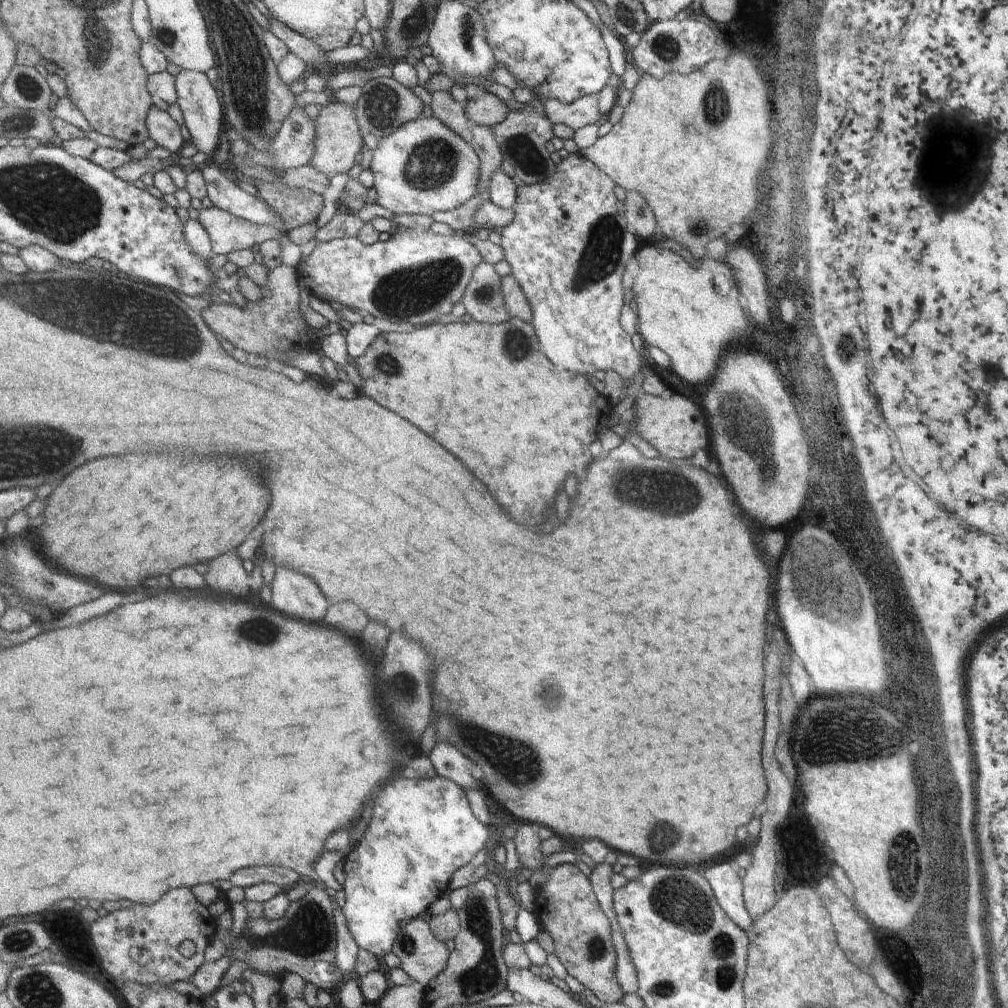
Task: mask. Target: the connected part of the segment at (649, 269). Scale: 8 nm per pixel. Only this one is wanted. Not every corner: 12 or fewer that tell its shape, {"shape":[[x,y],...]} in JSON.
{"shape":[[636,254],[640,333],[706,384],[748,336],[734,270]]}

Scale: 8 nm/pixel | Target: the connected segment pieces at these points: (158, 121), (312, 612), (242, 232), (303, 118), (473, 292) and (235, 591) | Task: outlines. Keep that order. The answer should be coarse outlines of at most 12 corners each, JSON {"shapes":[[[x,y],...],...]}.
{"shapes":[[[154,105],[151,138],[177,158],[188,145],[181,124]],[[280,567],[272,604],[325,623],[331,602],[312,578]],[[204,206],[199,216],[217,254],[285,236],[279,228]],[[297,106],[271,148],[248,155],[266,168],[311,164],[316,120]],[[496,265],[477,268],[462,304],[481,323],[514,317]],[[237,552],[210,562],[209,588],[248,596],[251,576]]]}

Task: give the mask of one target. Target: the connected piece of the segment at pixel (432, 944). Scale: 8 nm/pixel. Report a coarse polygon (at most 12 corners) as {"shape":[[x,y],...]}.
{"shape":[[412,919],[394,953],[428,986],[449,965],[451,950],[430,922]]}

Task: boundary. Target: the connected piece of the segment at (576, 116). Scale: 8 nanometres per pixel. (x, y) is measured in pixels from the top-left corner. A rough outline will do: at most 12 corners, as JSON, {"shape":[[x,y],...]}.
{"shape":[[599,95],[537,104],[552,123],[576,131],[603,119]]}

